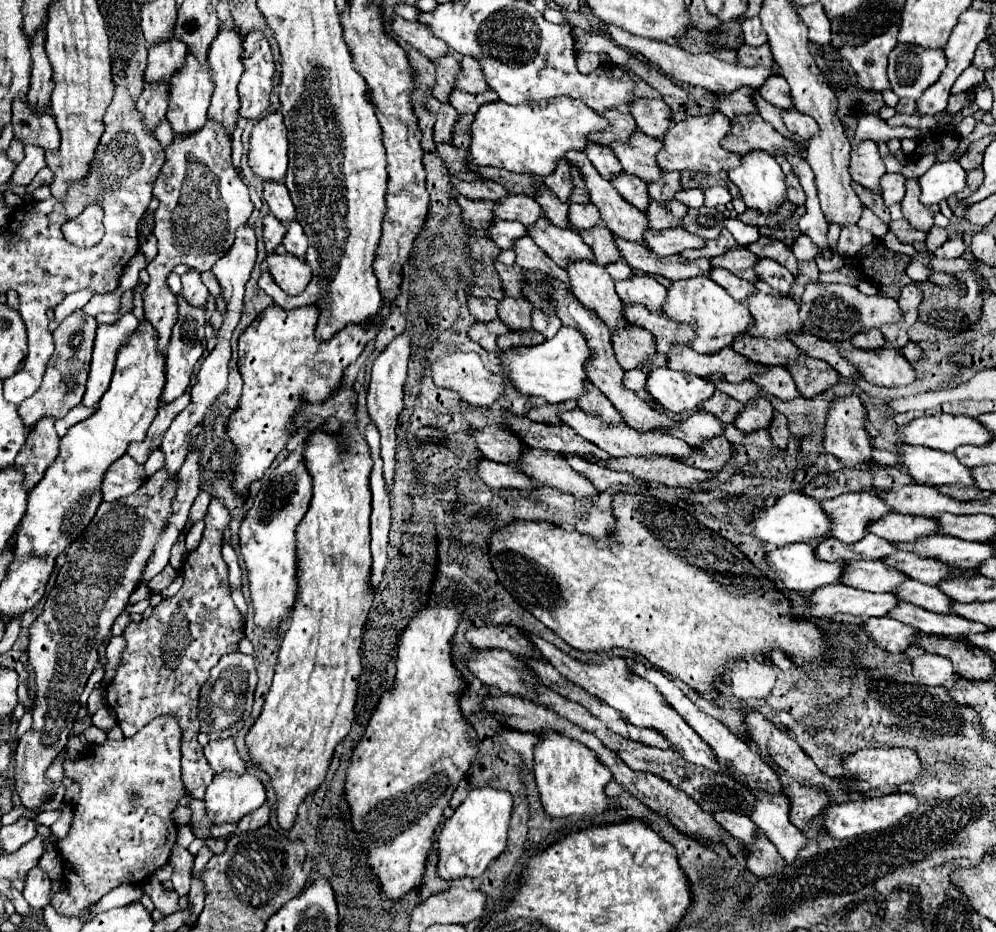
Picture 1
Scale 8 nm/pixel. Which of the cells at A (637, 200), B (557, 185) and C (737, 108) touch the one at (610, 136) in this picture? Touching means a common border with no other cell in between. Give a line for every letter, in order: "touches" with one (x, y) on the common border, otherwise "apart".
A: apart
B: apart
C: apart

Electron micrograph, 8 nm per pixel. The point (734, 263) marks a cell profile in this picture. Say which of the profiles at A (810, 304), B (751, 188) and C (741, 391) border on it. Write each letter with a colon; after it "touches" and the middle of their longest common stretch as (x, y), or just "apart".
A: apart
B: apart
C: apart

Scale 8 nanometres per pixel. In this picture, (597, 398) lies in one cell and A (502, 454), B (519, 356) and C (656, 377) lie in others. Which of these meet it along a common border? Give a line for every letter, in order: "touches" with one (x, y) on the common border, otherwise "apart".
A: apart
B: touches (583, 390)
C: apart

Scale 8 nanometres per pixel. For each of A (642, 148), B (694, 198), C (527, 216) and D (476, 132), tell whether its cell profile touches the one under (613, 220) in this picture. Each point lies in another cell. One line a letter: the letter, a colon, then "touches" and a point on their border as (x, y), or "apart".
A: apart
B: apart
C: apart
D: touches (572, 149)

